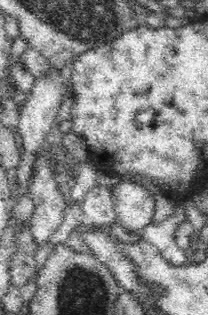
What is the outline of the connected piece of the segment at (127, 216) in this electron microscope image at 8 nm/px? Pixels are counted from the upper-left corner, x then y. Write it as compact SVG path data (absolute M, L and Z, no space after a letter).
M122 179L111 190L117 223L133 233L144 229L154 219L155 199L144 186L129 179Z

